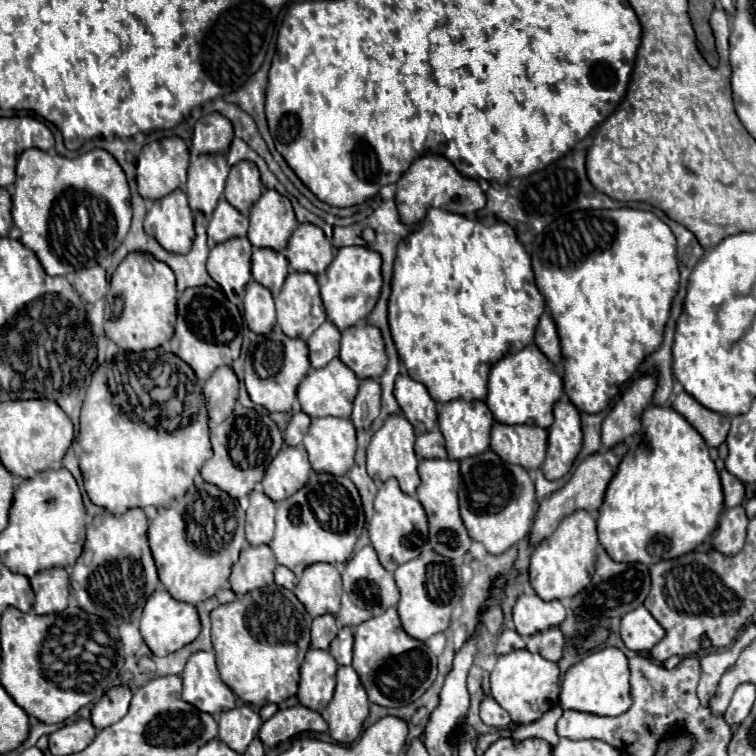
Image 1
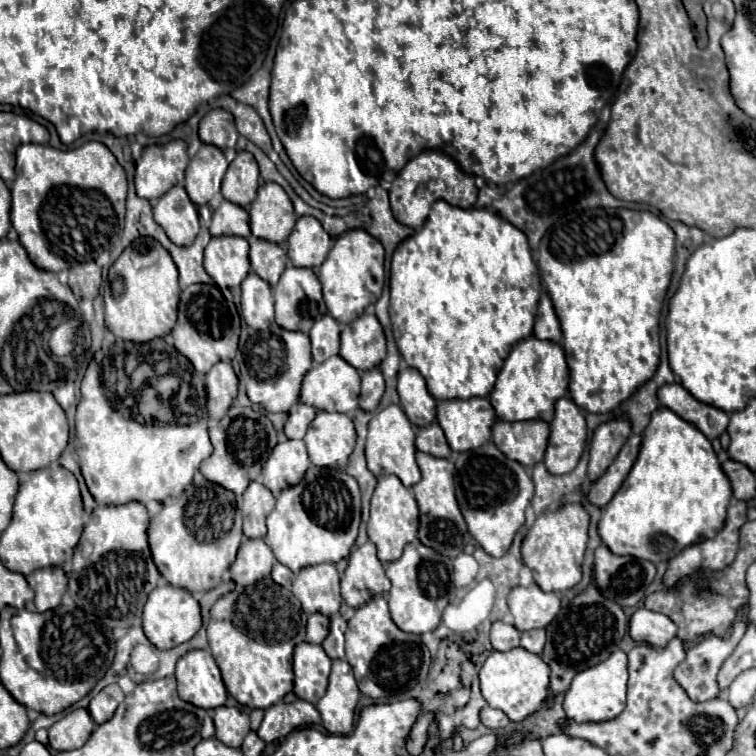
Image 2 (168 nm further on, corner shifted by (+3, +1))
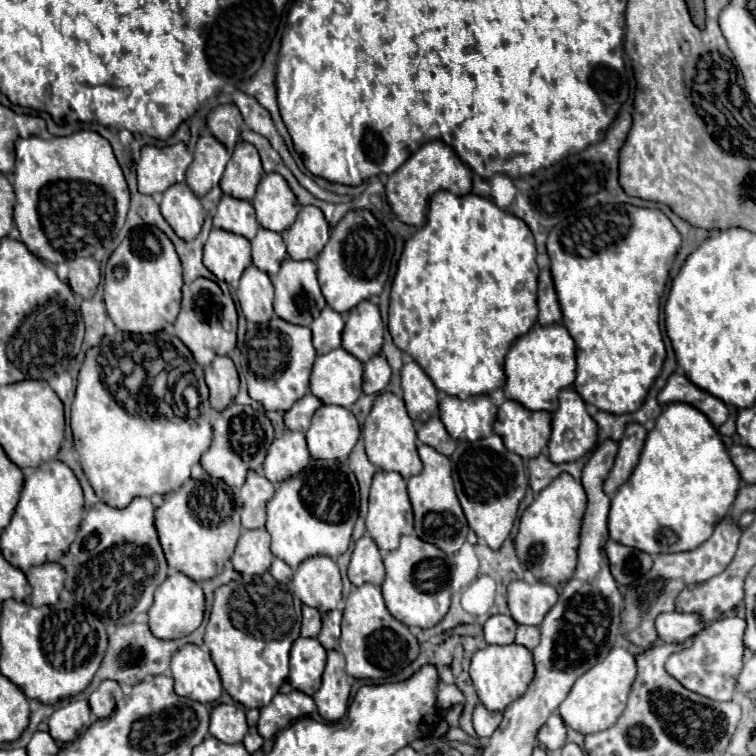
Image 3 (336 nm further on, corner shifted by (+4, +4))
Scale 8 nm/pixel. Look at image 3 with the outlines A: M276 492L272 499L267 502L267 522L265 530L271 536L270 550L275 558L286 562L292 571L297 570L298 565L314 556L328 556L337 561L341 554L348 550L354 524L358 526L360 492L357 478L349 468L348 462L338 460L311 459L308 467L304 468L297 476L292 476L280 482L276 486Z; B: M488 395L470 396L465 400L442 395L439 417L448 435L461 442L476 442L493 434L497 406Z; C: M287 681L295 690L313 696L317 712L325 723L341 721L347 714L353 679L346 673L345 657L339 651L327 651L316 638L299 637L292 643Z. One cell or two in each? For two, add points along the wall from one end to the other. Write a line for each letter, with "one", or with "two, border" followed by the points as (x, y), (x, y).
A: one
B: one
C: two, border (327, 651), (321, 684), (313, 696)

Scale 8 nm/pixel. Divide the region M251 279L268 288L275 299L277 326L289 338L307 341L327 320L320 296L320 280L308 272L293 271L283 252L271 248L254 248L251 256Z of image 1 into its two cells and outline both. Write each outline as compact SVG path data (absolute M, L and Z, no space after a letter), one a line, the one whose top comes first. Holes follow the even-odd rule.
M254 248L251 256L251 279L268 288L272 297L278 297L280 289L291 272L283 252L271 248Z
M291 270L288 273L278 297L275 297L277 326L289 338L307 341L309 336L327 320L327 314L320 296L320 280L308 272Z

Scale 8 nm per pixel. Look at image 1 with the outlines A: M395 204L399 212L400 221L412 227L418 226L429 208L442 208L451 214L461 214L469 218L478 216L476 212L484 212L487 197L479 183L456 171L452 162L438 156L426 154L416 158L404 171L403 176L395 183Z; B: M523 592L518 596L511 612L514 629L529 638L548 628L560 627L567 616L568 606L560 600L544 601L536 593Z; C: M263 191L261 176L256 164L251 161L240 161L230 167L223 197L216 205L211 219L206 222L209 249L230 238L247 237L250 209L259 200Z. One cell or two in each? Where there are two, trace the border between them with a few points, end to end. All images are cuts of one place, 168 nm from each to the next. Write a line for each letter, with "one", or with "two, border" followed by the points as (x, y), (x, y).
A: one
B: one
C: two, border (222, 197), (235, 207), (248, 217)

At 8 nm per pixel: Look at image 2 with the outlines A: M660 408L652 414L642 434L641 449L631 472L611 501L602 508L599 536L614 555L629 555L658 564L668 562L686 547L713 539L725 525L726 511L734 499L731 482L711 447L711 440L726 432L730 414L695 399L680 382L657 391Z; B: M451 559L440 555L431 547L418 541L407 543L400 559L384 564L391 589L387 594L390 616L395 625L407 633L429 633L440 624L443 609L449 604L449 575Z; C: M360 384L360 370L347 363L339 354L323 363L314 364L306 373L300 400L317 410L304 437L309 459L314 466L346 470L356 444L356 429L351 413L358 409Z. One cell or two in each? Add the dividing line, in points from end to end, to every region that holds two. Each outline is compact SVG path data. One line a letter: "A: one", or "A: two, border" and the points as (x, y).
A: two, border (660, 406), (670, 408), (691, 422), (710, 440)
B: one
C: two, border (317, 410), (342, 412), (350, 415)

